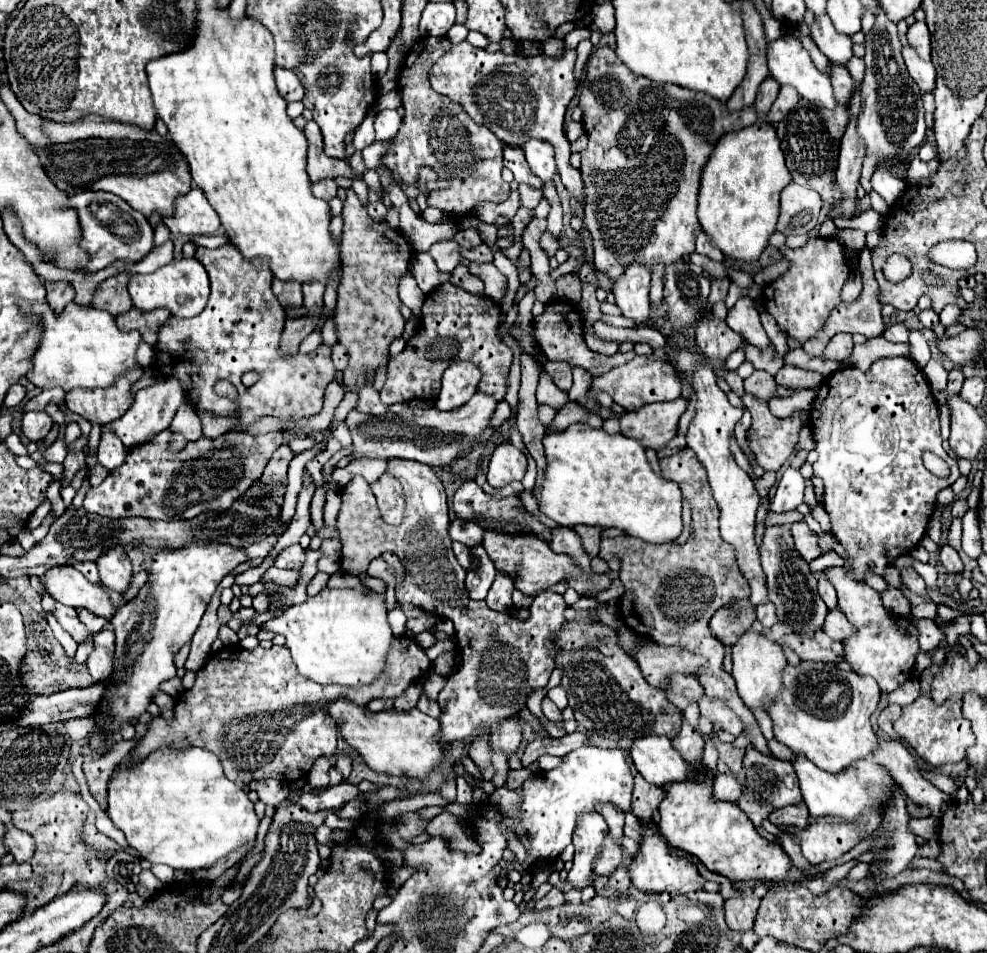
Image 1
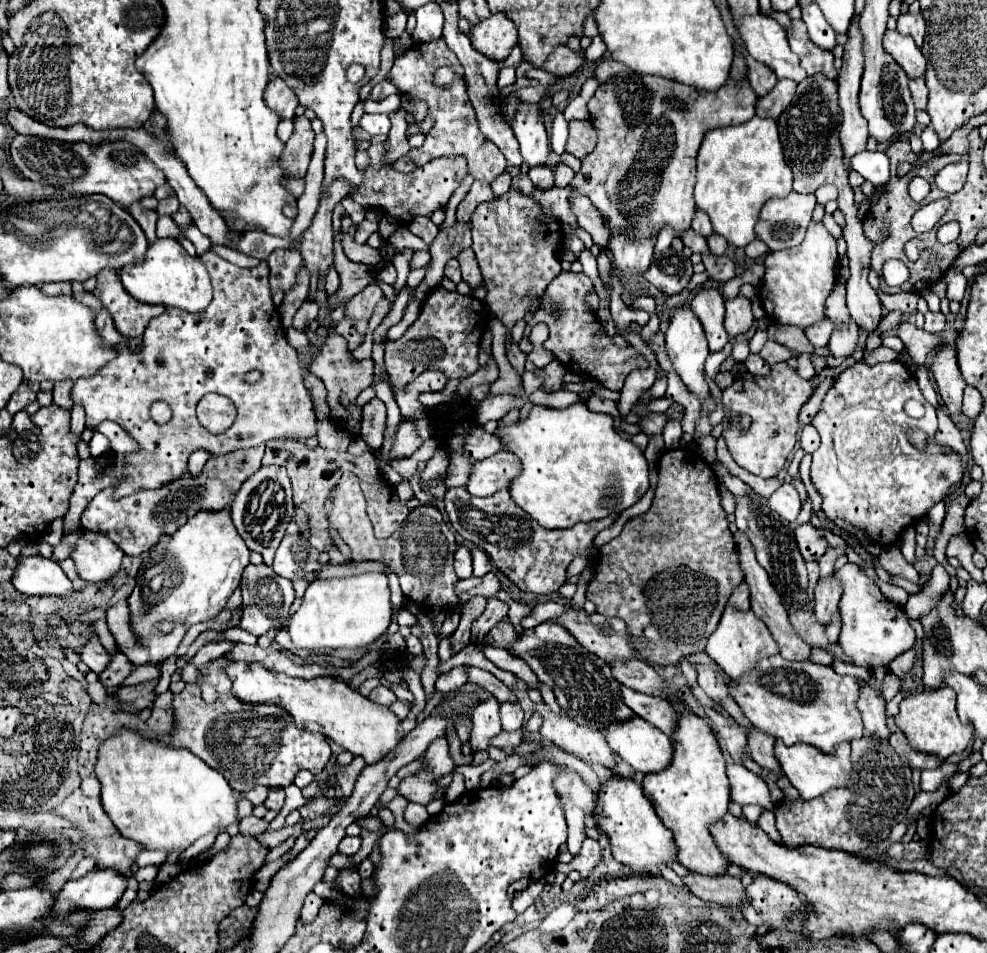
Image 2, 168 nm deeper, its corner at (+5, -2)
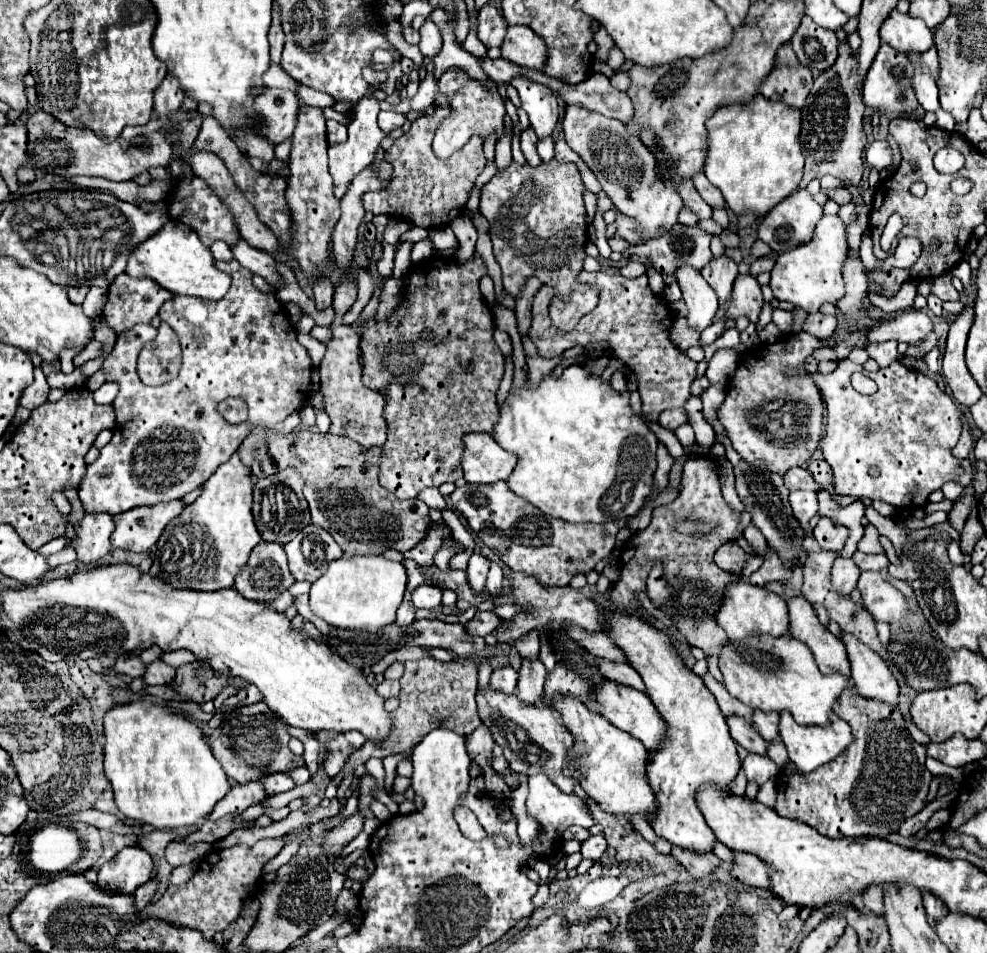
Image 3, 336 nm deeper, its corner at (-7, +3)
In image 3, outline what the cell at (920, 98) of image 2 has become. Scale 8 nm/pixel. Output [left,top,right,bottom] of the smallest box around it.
[921,46,939,80]

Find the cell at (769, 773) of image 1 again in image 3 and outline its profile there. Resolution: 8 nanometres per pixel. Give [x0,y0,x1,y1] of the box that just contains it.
[753,710,781,744]

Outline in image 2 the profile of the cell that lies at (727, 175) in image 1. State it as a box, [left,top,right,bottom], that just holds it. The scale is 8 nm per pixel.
[695,117,793,247]

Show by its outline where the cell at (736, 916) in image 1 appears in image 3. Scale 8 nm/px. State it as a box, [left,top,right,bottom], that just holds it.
[671,848,721,880]

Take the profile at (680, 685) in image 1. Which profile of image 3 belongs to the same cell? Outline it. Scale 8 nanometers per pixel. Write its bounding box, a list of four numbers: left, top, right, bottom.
[565,626,627,662]

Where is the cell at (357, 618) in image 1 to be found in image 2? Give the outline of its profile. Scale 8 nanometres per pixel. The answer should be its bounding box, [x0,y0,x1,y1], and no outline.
[289,573,393,649]

